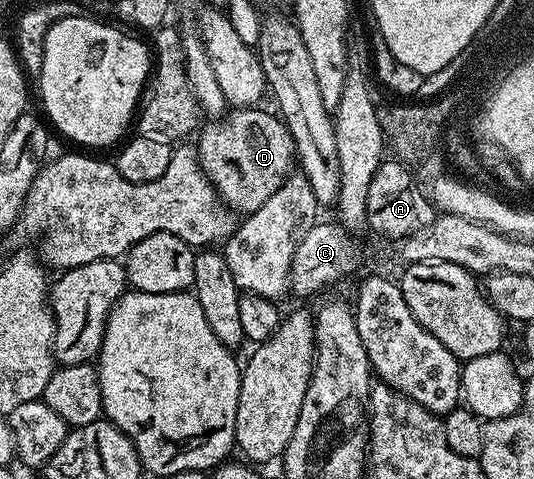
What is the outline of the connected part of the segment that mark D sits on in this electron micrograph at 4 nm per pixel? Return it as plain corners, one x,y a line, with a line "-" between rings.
234,109
229,113
210,121
206,128
203,126
197,132
196,150
198,160
202,166
202,172
209,177
210,183
218,192
218,198
235,213
243,216
252,214
276,189
282,187
282,183
292,173
292,160
295,158
294,138
290,130
277,114
262,111
263,109

